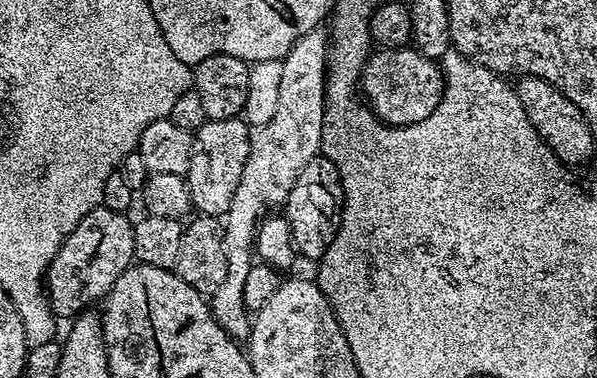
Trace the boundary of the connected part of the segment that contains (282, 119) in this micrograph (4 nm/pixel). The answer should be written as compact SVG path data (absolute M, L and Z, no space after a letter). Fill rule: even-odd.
M318 28L307 32L298 42L291 48L291 52L287 52L287 56L281 59L283 64L283 76L279 80L279 104L275 107L275 117L268 123L256 127L249 136L249 155L247 156L247 164L243 164L243 176L239 180L239 188L235 188L235 196L231 200L231 208L223 215L223 248L227 252L227 272L223 276L223 284L219 284L219 288L213 291L211 295L211 311L213 318L234 340L248 339L251 325L251 311L243 304L243 283L247 281L247 272L251 272L255 261L255 243L257 240L257 228L261 225L262 218L270 213L272 206L280 207L286 196L291 192L291 188L295 188L295 180L299 176L299 172L303 168L307 168L307 164L313 158L321 154L321 133L323 132L323 120L325 119L325 76L327 73L327 59L329 57L329 35L324 29Z

